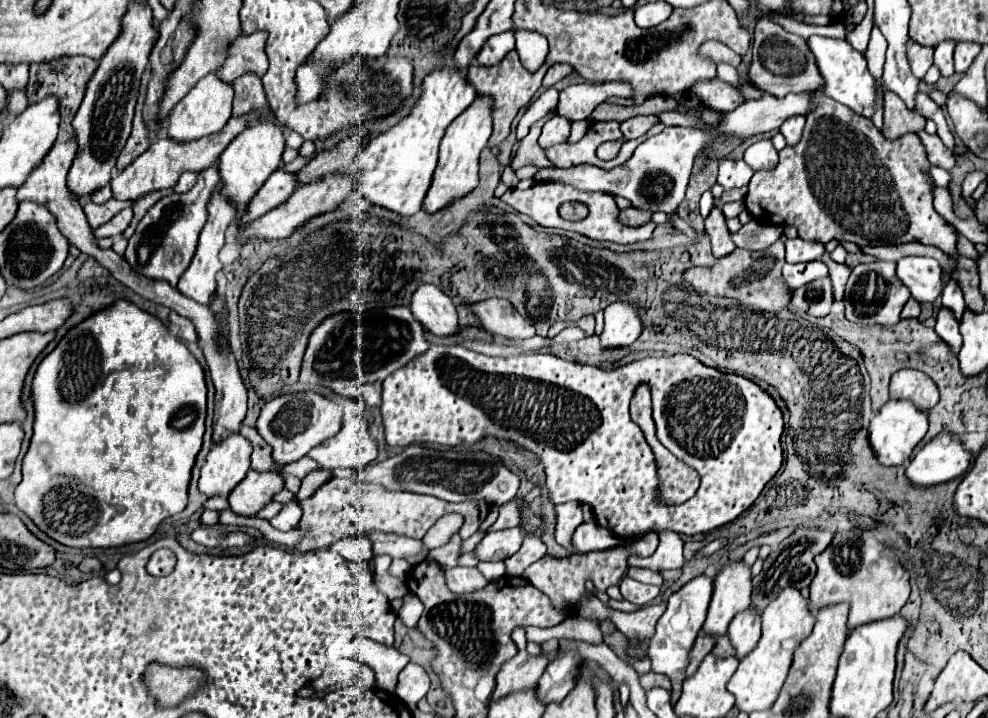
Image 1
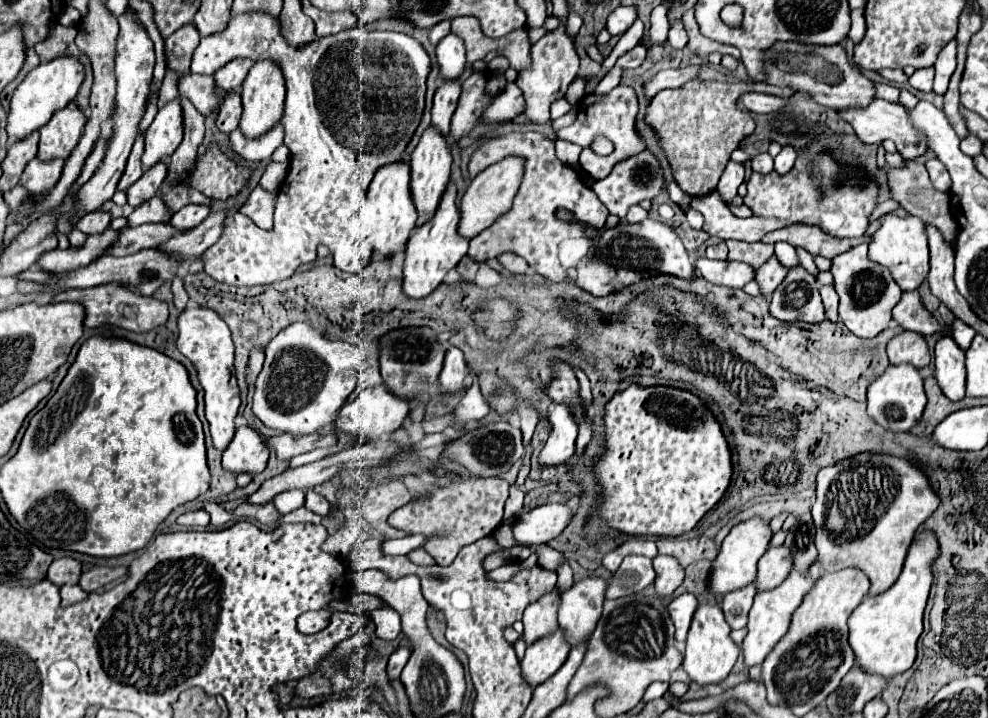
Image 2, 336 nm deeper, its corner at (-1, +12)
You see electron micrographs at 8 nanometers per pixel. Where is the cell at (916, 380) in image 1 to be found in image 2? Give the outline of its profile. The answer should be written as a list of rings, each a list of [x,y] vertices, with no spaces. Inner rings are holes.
[[[910,331],[900,333],[898,337],[894,337],[888,343],[888,357],[890,357],[892,365],[910,363],[918,369],[928,367],[930,361],[932,361],[924,337],[918,335],[918,333],[910,333]]]

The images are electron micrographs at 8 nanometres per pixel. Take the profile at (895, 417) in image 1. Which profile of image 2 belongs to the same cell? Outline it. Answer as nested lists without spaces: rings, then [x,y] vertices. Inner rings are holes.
[[[890,365],[870,387],[868,387],[868,409],[866,413],[882,427],[890,431],[910,431],[926,407],[924,379],[912,365]]]

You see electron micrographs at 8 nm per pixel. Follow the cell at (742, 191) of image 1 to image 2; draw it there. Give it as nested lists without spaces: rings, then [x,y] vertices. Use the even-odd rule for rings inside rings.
[[[694,79],[678,89],[660,91],[650,101],[650,105],[646,109],[646,123],[650,123],[658,131],[658,135],[662,139],[662,147],[666,151],[666,157],[672,165],[674,179],[688,195],[700,197],[700,195],[714,191],[724,167],[730,161],[730,153],[738,147],[740,139],[744,139],[746,135],[750,135],[754,131],[752,117],[746,111],[740,111],[736,105],[738,93],[742,93],[746,89],[750,89],[748,83],[718,83],[718,81]]]

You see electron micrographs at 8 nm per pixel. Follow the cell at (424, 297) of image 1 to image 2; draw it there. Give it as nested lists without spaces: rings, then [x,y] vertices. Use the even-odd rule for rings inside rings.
[[[450,345],[446,351],[446,359],[444,359],[444,367],[440,373],[440,393],[448,393],[448,391],[460,391],[466,387],[466,361],[464,361],[464,353]]]

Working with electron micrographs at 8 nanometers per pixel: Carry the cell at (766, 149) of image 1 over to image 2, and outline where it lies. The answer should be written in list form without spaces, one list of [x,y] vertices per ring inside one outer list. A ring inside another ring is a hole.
[[[758,153],[756,157],[752,157],[752,169],[758,173],[770,173],[774,169],[774,159],[770,157],[770,153]]]

